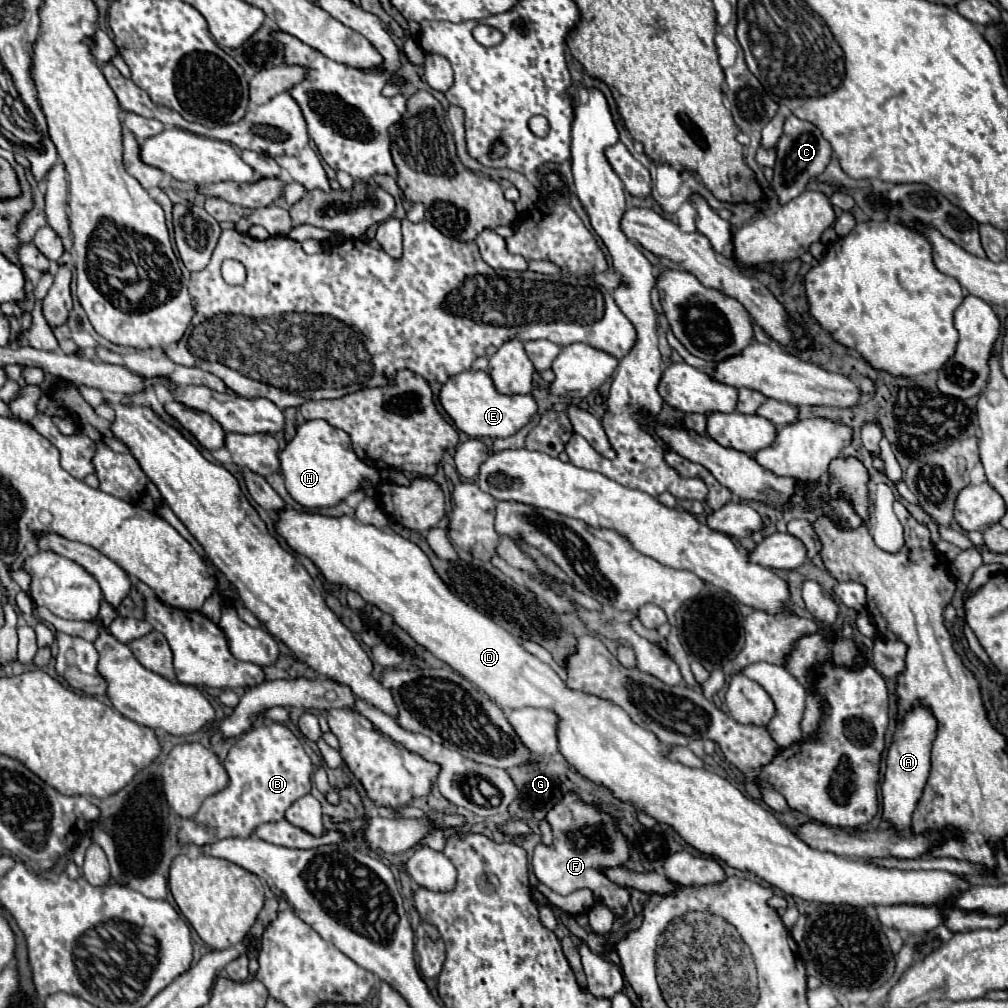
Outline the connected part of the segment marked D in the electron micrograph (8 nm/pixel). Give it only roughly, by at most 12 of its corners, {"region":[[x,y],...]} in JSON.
{"region":[[282,507],[328,583],[694,849],[820,904],[946,905],[946,871],[810,849],[610,701],[568,689],[418,545]]}

